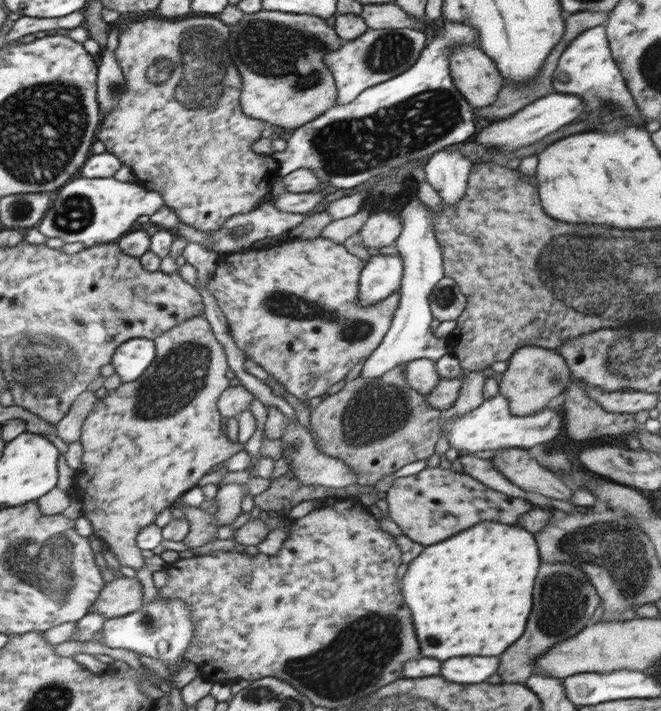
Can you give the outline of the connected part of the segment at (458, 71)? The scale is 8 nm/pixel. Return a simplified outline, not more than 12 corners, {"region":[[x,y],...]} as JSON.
{"region":[[478,47],[454,48],[448,70],[473,109],[504,86],[496,62]]}

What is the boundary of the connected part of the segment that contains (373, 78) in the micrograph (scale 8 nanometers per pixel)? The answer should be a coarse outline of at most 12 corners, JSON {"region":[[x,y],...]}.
{"region":[[369,29],[323,59],[336,105],[408,71],[421,31]]}

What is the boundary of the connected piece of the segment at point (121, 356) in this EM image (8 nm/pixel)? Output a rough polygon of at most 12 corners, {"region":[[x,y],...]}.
{"region":[[129,339],[113,357],[122,383],[137,380],[157,358],[156,341]]}

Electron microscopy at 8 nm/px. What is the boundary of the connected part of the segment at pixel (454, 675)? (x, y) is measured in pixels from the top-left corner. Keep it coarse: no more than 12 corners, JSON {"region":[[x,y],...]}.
{"region":[[465,656],[441,662],[439,676],[455,684],[483,682],[497,658]]}

